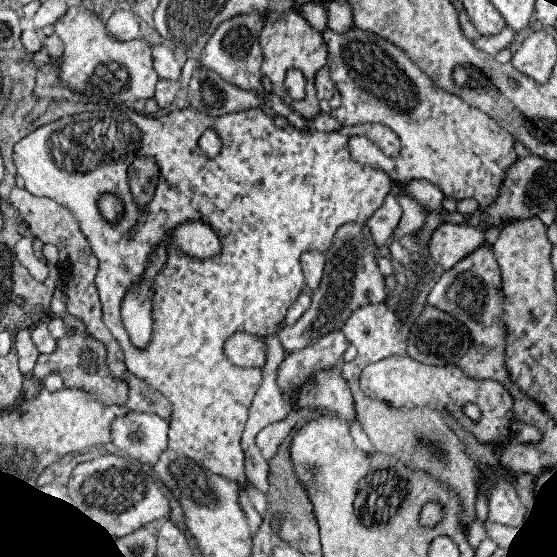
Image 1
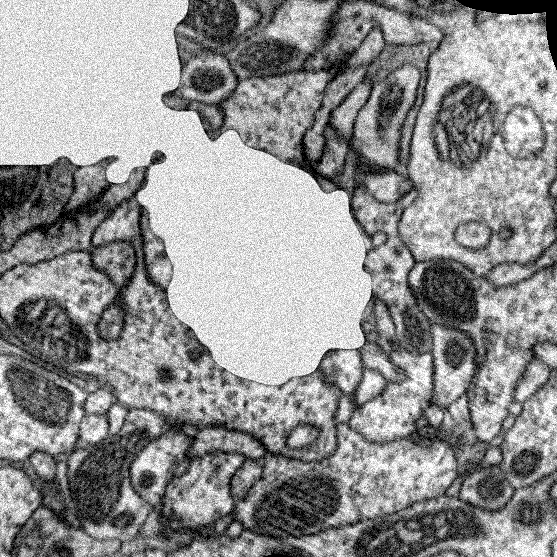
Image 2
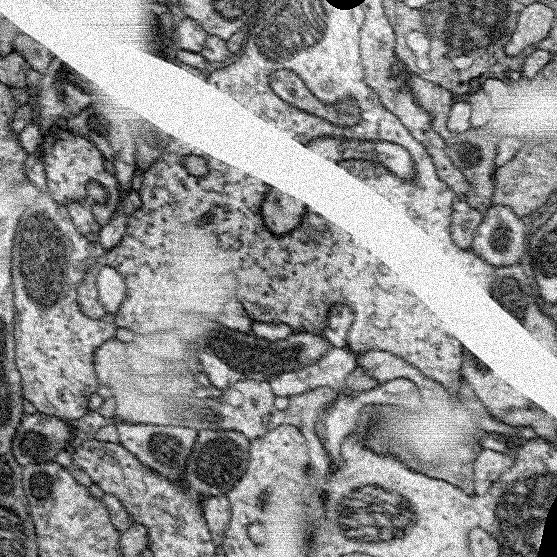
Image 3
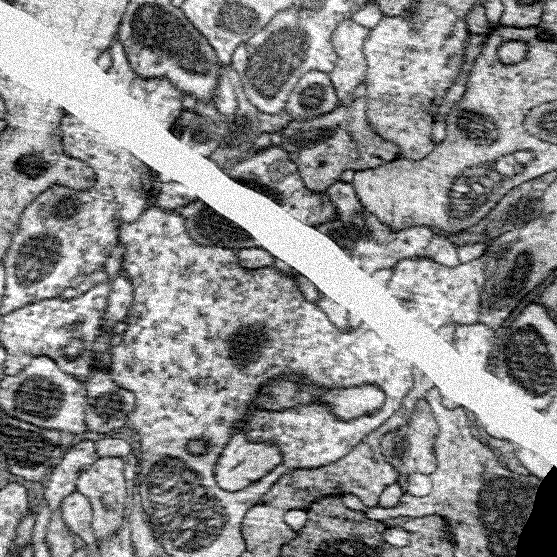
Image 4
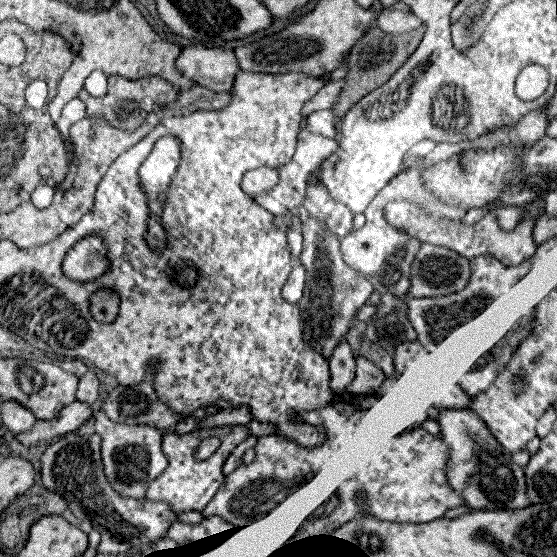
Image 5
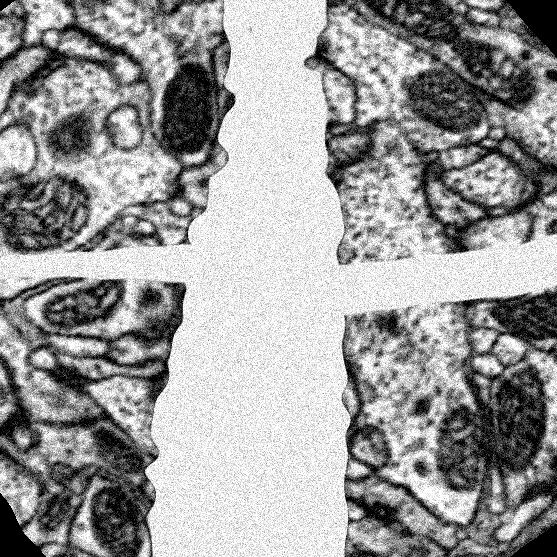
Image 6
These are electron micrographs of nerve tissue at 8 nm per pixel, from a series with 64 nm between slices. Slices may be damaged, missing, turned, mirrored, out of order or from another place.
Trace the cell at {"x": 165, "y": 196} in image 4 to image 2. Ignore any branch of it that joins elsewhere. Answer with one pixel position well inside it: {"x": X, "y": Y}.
{"x": 345, "y": 366}

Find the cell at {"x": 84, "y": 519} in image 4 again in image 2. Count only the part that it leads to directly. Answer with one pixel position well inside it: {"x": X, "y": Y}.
{"x": 45, "y": 466}

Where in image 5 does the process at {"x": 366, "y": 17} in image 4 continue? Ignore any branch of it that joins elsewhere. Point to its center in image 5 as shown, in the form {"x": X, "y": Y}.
{"x": 547, "y": 227}

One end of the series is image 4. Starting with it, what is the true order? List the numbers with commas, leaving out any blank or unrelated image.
4, 5, 1, 3, 2, 6

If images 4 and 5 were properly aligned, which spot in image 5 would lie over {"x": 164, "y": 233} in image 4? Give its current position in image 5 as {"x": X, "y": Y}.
{"x": 303, "y": 382}

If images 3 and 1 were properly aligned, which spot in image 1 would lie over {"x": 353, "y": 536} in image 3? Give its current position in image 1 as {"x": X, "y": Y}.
{"x": 411, "y": 490}

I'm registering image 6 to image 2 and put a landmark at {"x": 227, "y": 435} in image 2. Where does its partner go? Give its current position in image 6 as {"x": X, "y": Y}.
{"x": 432, "y": 198}

